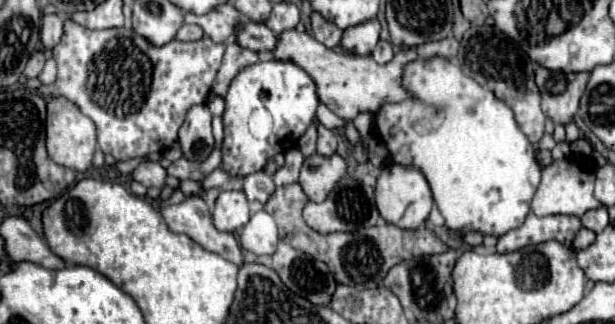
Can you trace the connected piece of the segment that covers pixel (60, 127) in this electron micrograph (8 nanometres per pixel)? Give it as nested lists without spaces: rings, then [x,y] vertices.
[[[55,97],[49,99],[45,129],[47,129],[47,151],[57,165],[63,165],[75,171],[87,171],[91,167],[93,153],[97,147],[95,123],[89,117],[85,117],[79,111],[79,107],[75,107],[75,103],[71,103],[69,99],[55,99]]]

